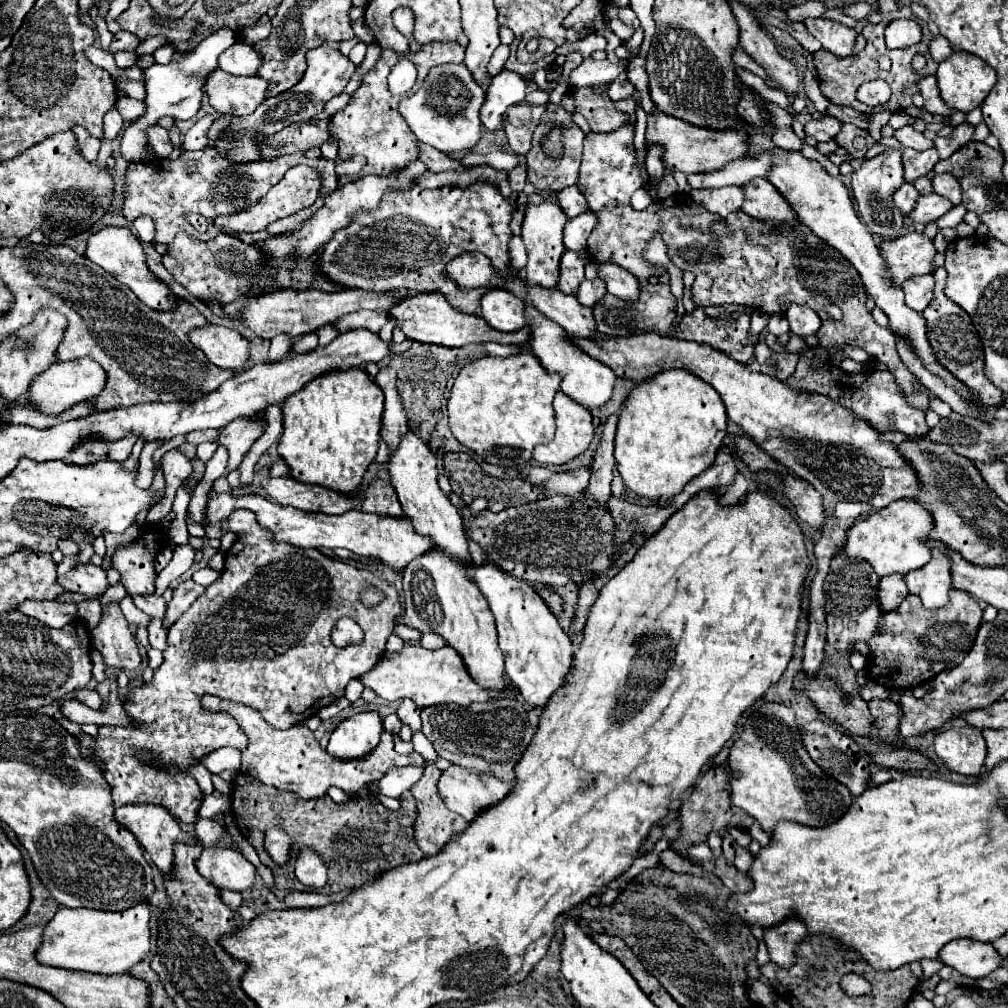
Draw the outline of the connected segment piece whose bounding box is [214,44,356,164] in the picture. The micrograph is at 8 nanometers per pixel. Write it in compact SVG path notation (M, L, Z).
M318 46L314 50L310 50L306 54L306 60L308 60L308 70L304 72L304 78L290 90L282 92L280 96L274 96L274 98L268 98L264 104L260 104L254 114L242 118L242 116L234 116L226 128L220 130L216 142L214 142L214 150L218 150L218 154L222 158L226 158L228 162L234 162L234 164L246 164L246 162L258 162L262 160L262 154L260 154L260 142L256 142L256 138L262 134L262 136L270 136L270 134L276 134L280 132L282 128L290 126L292 122L306 122L306 120L312 120L316 114L322 112L324 104L340 94L350 76L354 74L356 66L346 58L342 56L342 52L334 46Z

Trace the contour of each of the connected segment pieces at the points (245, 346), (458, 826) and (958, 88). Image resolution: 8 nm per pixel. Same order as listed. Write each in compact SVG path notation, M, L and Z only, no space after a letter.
M204 326L190 332L190 340L206 358L226 370L242 370L250 358L252 342L240 332L224 326Z
M428 764L424 768L424 773L420 780L412 786L412 796L416 798L416 806L418 806L418 816L414 820L414 840L418 844L418 848L430 856L430 854L438 854L442 850L442 846L452 838L452 834L456 832L462 832L468 822L460 816L460 814L454 814L446 808L446 804L442 802L442 798L438 796L438 790L436 790L436 782L440 778L440 770L434 766L434 764Z
M952 52L940 62L936 78L944 102L962 112L980 106L996 84L996 72L982 58L968 52Z

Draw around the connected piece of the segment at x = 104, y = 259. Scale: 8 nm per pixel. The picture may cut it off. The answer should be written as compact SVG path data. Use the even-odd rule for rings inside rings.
M110 226L104 230L98 230L96 234L92 234L88 238L88 248L86 248L86 256L102 266L106 272L110 272L118 282L130 286L130 290L134 290L134 294L148 304L150 308L156 310L172 310L174 302L172 302L172 290L158 280L146 266L146 258L142 252L142 246L138 242L138 238L128 230L128 228L118 228L118 226Z

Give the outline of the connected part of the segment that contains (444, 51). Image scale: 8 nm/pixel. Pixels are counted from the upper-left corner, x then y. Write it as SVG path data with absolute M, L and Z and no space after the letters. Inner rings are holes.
M430 42L430 44L424 44L420 52L410 54L410 60L416 64L420 72L428 72L434 66L444 62L462 64L464 48L458 42Z

